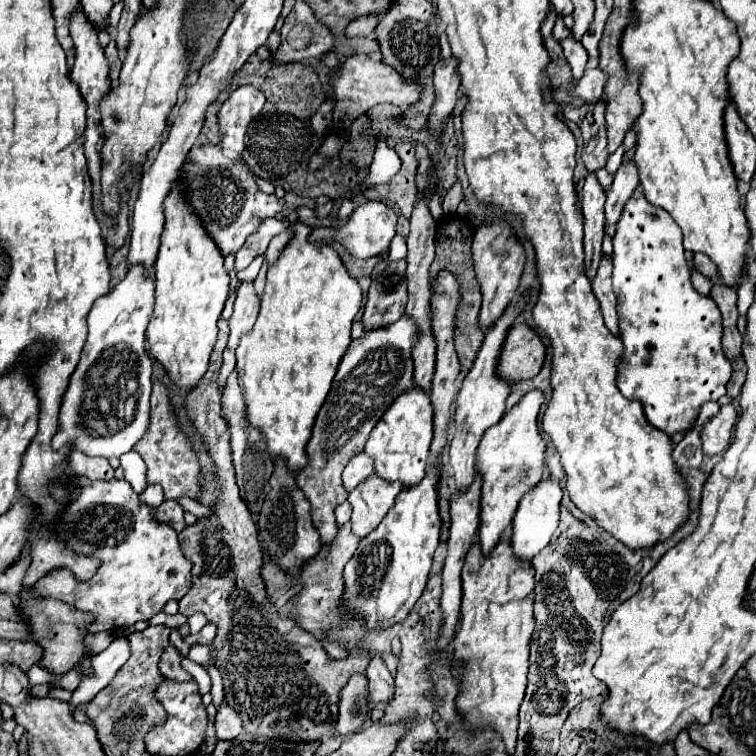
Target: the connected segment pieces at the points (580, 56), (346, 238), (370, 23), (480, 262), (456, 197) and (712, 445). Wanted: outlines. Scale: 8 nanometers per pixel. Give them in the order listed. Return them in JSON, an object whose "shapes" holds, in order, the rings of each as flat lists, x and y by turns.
{"shapes":[[[566,38,560,42,562,50,564,50,564,56,568,60,568,64,572,66,572,74,574,78,582,78,584,76,584,68,586,68,586,62,588,62,588,52,584,50,584,46,574,40,574,38]],[[366,202,360,204,352,216,348,218,346,224,338,226,338,228,314,228,310,232,310,240,312,242,340,242,352,256,356,258,370,258,370,256,380,256,388,252,388,246,392,242,396,234,396,214,390,206,386,206,384,202]],[[373,15,359,17,348,24,345,34,348,37,368,37,375,30,379,19]],[[494,222,492,226,480,226,476,230,472,240,472,258,482,290,482,310,478,322,482,328,490,328,512,304,514,294,518,294,518,280,524,268,524,250,504,222]],[[456,182,456,184,448,190,448,194,446,194,444,202,442,202,444,214,454,214,456,208,458,208,458,204,460,204,460,200,462,200,462,188,460,188,460,184]],[[732,404,722,406,718,416,712,418,702,430,702,446,704,446,706,456,716,456,716,454,726,452,726,448,730,446,730,440,732,440,734,424,736,424,734,406]]]}

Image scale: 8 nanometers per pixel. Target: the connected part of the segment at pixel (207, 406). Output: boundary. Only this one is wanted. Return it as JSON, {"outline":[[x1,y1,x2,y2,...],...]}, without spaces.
{"outline":[[218,320,218,340,210,356,210,366,198,386,186,396,186,416,190,418,192,430,200,438,202,446,210,454,216,464,216,484,220,494,216,502,210,506,212,514,198,518,196,524,186,526,180,534,180,550,192,562,192,588,180,600,180,614,206,614,208,622,218,626,218,634,214,638,216,648,216,668,224,680,224,698,230,708,238,712,244,722,244,732,258,734,266,738,282,738,282,740,302,740,302,742,316,742,324,736,326,728,334,728,338,720,338,696,340,690,348,684,350,674,364,674,368,666,366,654,362,656,348,656,342,660,330,660,326,650,320,642,306,630,298,628,294,620,282,616,274,604,266,598,264,582,260,578,262,568,262,548,258,544,258,530,252,520,250,510,240,498,234,466,232,466,232,452,226,434,226,422,220,414,220,394,216,388,216,378,222,366,222,352,228,342,228,322]]}

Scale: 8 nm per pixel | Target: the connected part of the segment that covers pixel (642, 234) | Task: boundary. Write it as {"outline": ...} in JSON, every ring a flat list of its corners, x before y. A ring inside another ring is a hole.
{"outline":[[636,188,632,198,622,210,622,218,616,224,614,244,614,294,618,298,618,328,620,340,624,344,622,358,618,362,616,386,622,396,640,400,644,414,654,428,672,436,676,432,686,432,696,422,698,412,704,402,718,400,726,394,726,384,732,374,732,366,722,352,722,316,716,302,710,296,702,296,694,290,690,282,690,268,684,258,682,232,678,224,658,208,646,202,642,188]]}

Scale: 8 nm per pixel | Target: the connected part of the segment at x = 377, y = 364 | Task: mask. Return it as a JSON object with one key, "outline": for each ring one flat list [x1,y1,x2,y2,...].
{"outline":[[402,316,394,324,368,330,360,340,352,340,340,360,332,390,314,422,308,446,310,466,306,466,306,470,296,476,298,488,302,492,306,490,306,498,312,504,310,514,316,530,320,532,322,544,332,542,332,538,336,536,334,510,348,498,348,492,344,490,340,478,346,462,364,450,370,430,392,406,392,402,412,388,412,348,418,342,418,334,420,330,416,328,416,320,410,316]]}

